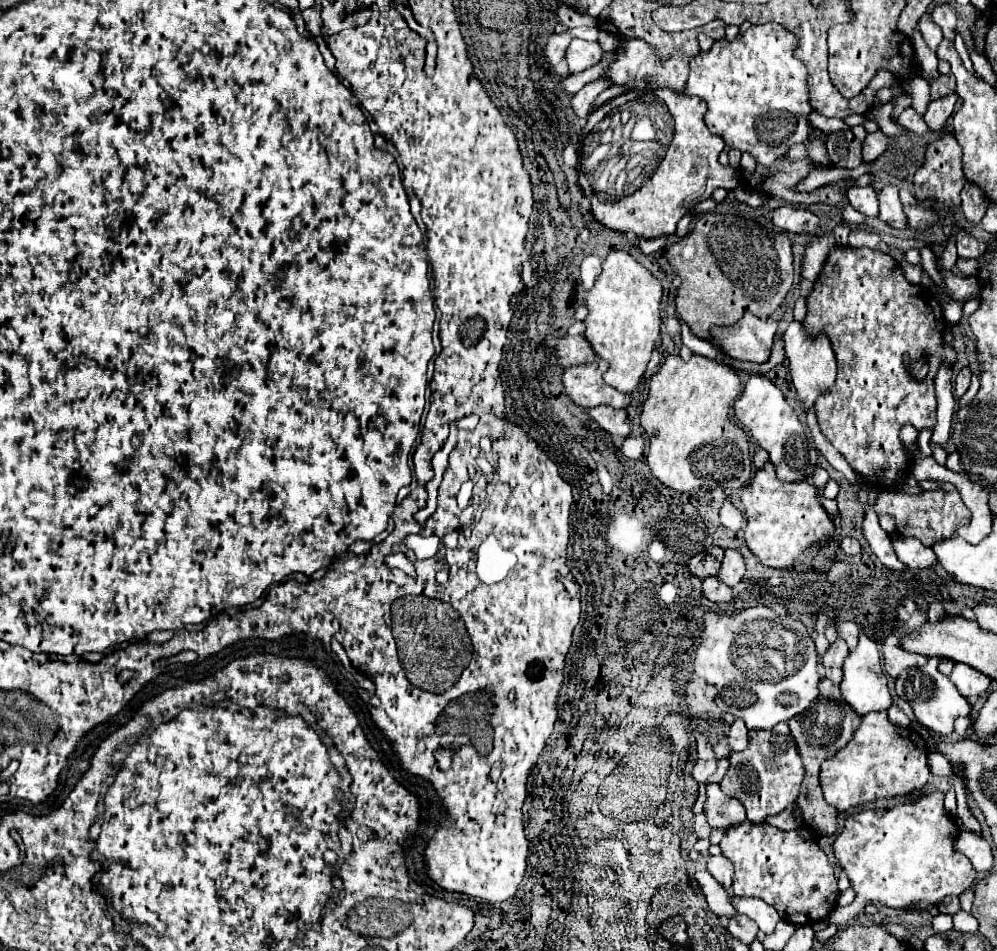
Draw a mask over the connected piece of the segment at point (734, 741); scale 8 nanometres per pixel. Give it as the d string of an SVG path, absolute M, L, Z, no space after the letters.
M740 718L734 720L734 724L730 726L728 746L730 746L730 752L742 752L748 746L748 728L742 724Z

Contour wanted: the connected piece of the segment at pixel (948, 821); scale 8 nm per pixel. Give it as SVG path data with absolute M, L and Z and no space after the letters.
M942 792L924 796L918 802L894 806L890 810L862 810L848 816L842 834L834 842L834 854L838 858L838 864L846 870L852 888L856 890L856 900L850 906L838 906L828 920L834 924L848 924L856 920L860 912L864 912L866 904L884 904L888 908L904 910L910 906L918 906L918 910L926 910L928 906L942 902L946 896L960 896L964 890L974 888L978 878L976 870L964 854L952 850L958 832L960 828L956 820L944 810Z

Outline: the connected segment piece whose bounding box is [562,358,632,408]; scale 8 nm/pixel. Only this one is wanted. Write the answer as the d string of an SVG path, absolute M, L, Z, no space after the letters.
M600 358L584 366L566 368L562 372L562 386L566 394L570 396L570 400L582 408L600 406L600 404L608 404L614 408L626 408L632 402L632 398L604 384L602 374L606 372L606 368L608 368L606 362L602 362Z

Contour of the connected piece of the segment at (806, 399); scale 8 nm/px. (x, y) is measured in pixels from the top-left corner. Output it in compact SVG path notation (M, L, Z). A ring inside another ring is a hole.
M790 322L786 334L784 334L784 342L786 342L786 358L790 364L790 380L804 404L806 410L810 410L814 406L814 400L818 398L818 394L822 394L824 390L834 386L836 380L836 356L830 348L828 338L818 336L814 340L806 338L804 328L800 322Z

